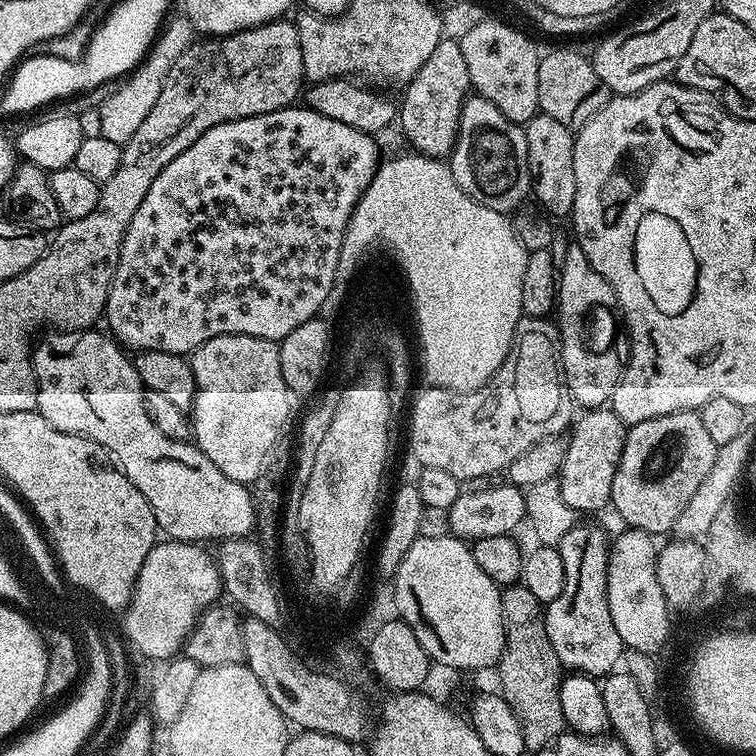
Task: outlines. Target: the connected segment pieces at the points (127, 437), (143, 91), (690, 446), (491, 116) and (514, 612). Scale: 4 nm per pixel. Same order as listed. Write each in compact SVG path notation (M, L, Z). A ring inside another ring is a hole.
M81 331L76 345L57 356L48 344L33 347L40 416L58 430L85 436L107 448L126 478L150 502L156 527L167 539L223 542L247 537L257 527L249 485L226 478L195 443L166 438L150 422L144 409L146 389L135 363L124 357L125 349L111 335L96 331Z
M178 16L171 17L149 48L148 55L137 65L137 68L118 86L118 90L109 94L104 101L98 104L100 110L100 134L110 138L110 142L123 146L142 126L146 114L150 114L154 102L158 102L158 94L164 85L166 74L170 66L188 49L194 42L196 31L188 18Z
M699 411L675 412L638 422L628 428L622 458L614 474L611 507L627 527L643 532L671 533L686 502L698 494L698 486L714 466L717 444L702 426Z
M475 94L469 95L460 111L460 129L450 157L450 167L452 177L456 180L456 187L466 190L466 194L470 194L474 202L482 202L482 206L490 206L490 210L511 213L525 203L524 195L529 195L532 187L532 175L528 173L529 155L530 145L526 142L523 127L506 118L493 102Z
M521 584L509 585L503 589L501 600L504 650L496 668L501 684L498 688L519 720L525 749L539 752L563 735L566 728L561 702L564 669L558 662L558 654L555 653L550 638L547 637L544 606L534 594Z

